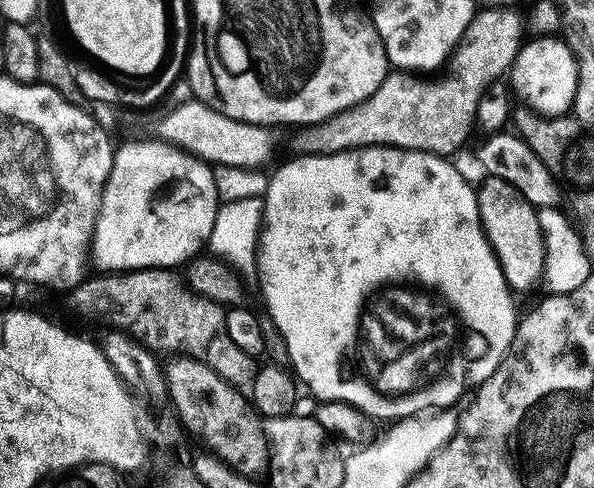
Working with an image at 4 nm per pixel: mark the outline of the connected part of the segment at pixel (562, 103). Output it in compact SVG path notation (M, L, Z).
M561 37L530 38L519 49L514 63L508 71L508 86L523 107L529 108L543 118L561 118L571 113L576 84L578 83L578 62L570 47Z

